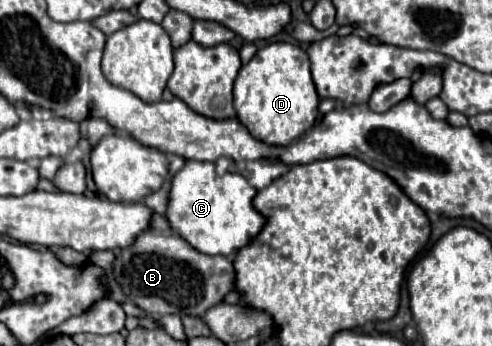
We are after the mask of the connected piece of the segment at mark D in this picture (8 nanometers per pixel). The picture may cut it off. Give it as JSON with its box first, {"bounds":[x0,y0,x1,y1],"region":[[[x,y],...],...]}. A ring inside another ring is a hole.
{"bounds":[234,42,318,146],"region":[[[272,42],[240,68],[234,82],[234,110],[240,124],[268,146],[288,146],[312,128],[318,116],[318,94],[306,52],[288,42]]]}

